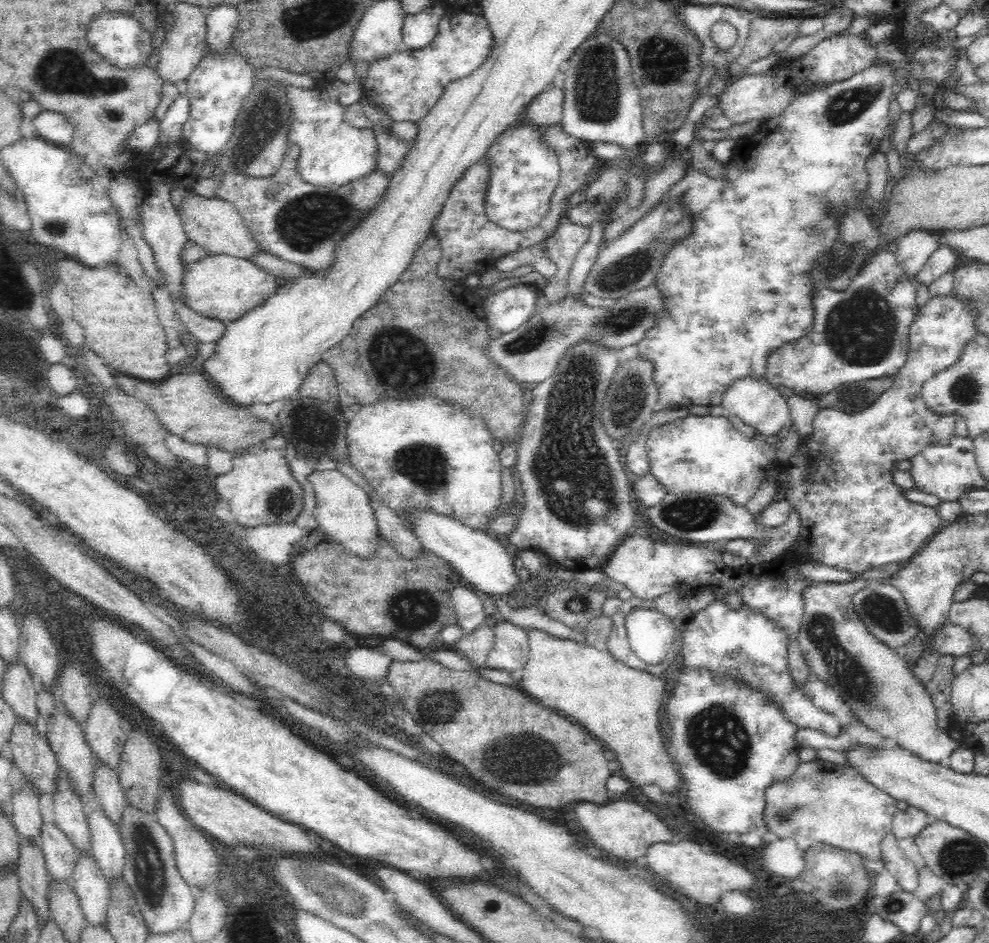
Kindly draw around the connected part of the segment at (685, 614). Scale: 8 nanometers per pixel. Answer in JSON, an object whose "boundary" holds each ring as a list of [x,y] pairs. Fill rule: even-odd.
{"boundary":[[[598,568],[574,570],[574,582],[576,582],[576,584],[606,584],[606,588],[610,590],[610,594],[616,594],[616,596],[620,596],[620,598],[624,600],[624,606],[622,606],[616,614],[612,614],[614,628],[612,628],[612,632],[610,632],[610,636],[608,636],[608,652],[610,652],[618,662],[622,662],[622,664],[626,664],[626,666],[632,666],[632,668],[638,668],[638,670],[652,672],[654,676],[660,676],[660,674],[662,674],[670,664],[674,664],[674,660],[678,658],[676,654],[678,654],[678,650],[680,650],[680,644],[684,642],[684,640],[682,640],[682,632],[684,632],[684,628],[688,626],[688,622],[692,620],[692,614],[688,612],[688,598],[690,598],[690,592],[674,590],[674,592],[664,594],[664,596],[660,596],[660,598],[652,600],[652,602],[644,602],[644,600],[638,600],[638,598],[636,598],[636,594],[634,594],[628,586],[624,586],[624,584],[618,584],[618,582],[610,580],[610,578],[608,578],[608,576],[604,576],[604,572],[600,572]],[[638,608],[644,608],[644,610],[656,610],[656,612],[660,612],[662,616],[666,616],[666,618],[674,624],[674,630],[676,630],[674,642],[672,642],[672,646],[670,646],[668,656],[666,656],[660,664],[646,664],[644,660],[640,660],[640,658],[632,652],[632,644],[630,644],[630,640],[628,640],[628,630],[626,630],[626,618],[628,618],[628,614],[630,614],[632,610],[638,610]]]}

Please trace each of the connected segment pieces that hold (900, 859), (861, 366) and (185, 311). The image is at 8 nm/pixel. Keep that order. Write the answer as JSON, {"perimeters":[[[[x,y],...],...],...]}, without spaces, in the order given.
{"perimeters":[[[[892,830],[884,832],[884,836],[880,840],[882,864],[886,866],[886,870],[890,874],[894,874],[898,878],[902,890],[918,892],[918,870],[916,870],[914,862],[910,862],[908,856],[900,850],[898,842],[900,842],[900,838]]],[[[886,250],[880,256],[872,258],[868,268],[848,286],[844,292],[828,292],[826,288],[816,288],[810,294],[812,320],[802,336],[796,340],[782,342],[778,346],[770,346],[762,378],[774,386],[786,386],[794,394],[816,400],[840,384],[858,382],[858,380],[876,380],[876,378],[894,378],[900,368],[906,366],[910,354],[910,336],[912,324],[920,314],[920,306],[916,300],[916,282],[904,276],[902,268],[896,266],[894,252]]],[[[176,304],[176,314],[184,322],[186,332],[192,338],[198,336],[200,344],[218,342],[228,330],[228,322],[218,320],[218,318],[206,318],[206,316],[202,316],[198,312],[192,312],[190,308],[184,308],[182,304]]]]}

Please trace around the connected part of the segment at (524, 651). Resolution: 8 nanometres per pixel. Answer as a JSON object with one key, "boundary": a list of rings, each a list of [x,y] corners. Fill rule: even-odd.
{"boundary":[[[498,622],[492,626],[494,644],[486,658],[486,668],[516,670],[528,660],[528,636],[526,630],[510,624]]]}

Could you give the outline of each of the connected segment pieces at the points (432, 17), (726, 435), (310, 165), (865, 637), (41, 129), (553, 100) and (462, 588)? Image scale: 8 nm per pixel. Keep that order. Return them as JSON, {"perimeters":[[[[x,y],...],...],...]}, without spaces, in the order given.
{"perimeters":[[[[432,6],[420,14],[406,14],[402,28],[402,48],[424,48],[430,44],[434,40],[442,14],[442,6]]],[[[692,416],[654,426],[646,440],[646,450],[652,466],[652,474],[666,486],[668,494],[680,492],[718,492],[730,494],[736,504],[748,504],[760,482],[770,478],[770,470],[776,466],[776,448],[766,444],[764,438],[750,440],[738,432],[728,418],[716,416]]],[[[294,88],[290,94],[290,102],[294,104],[296,120],[292,124],[290,144],[300,146],[296,174],[298,178],[314,188],[344,188],[370,172],[380,170],[380,146],[376,140],[374,128],[356,128],[346,122],[344,108],[330,100],[320,88]]],[[[862,576],[850,584],[818,584],[808,590],[798,638],[800,650],[804,658],[808,658],[812,674],[828,682],[870,730],[880,732],[884,738],[894,738],[900,748],[920,760],[940,764],[944,758],[952,758],[956,750],[964,748],[966,742],[964,738],[952,738],[948,732],[944,734],[936,726],[934,706],[926,688],[914,680],[912,672],[906,670],[898,654],[880,644],[880,640],[876,640],[856,616],[852,592],[868,588],[868,584],[872,584],[872,580]]],[[[42,110],[34,116],[34,126],[36,126],[36,136],[56,144],[56,146],[70,146],[76,136],[74,124],[60,112],[52,110]]],[[[550,86],[546,88],[530,106],[528,106],[528,118],[530,126],[540,126],[540,124],[554,124],[564,118],[564,102],[566,102],[566,92],[564,88]]],[[[458,582],[454,584],[452,590],[452,604],[456,608],[456,616],[458,616],[458,626],[466,632],[474,632],[478,628],[484,626],[486,622],[486,612],[484,612],[484,604],[482,604],[482,594],[478,590],[474,590],[472,586]]]]}

